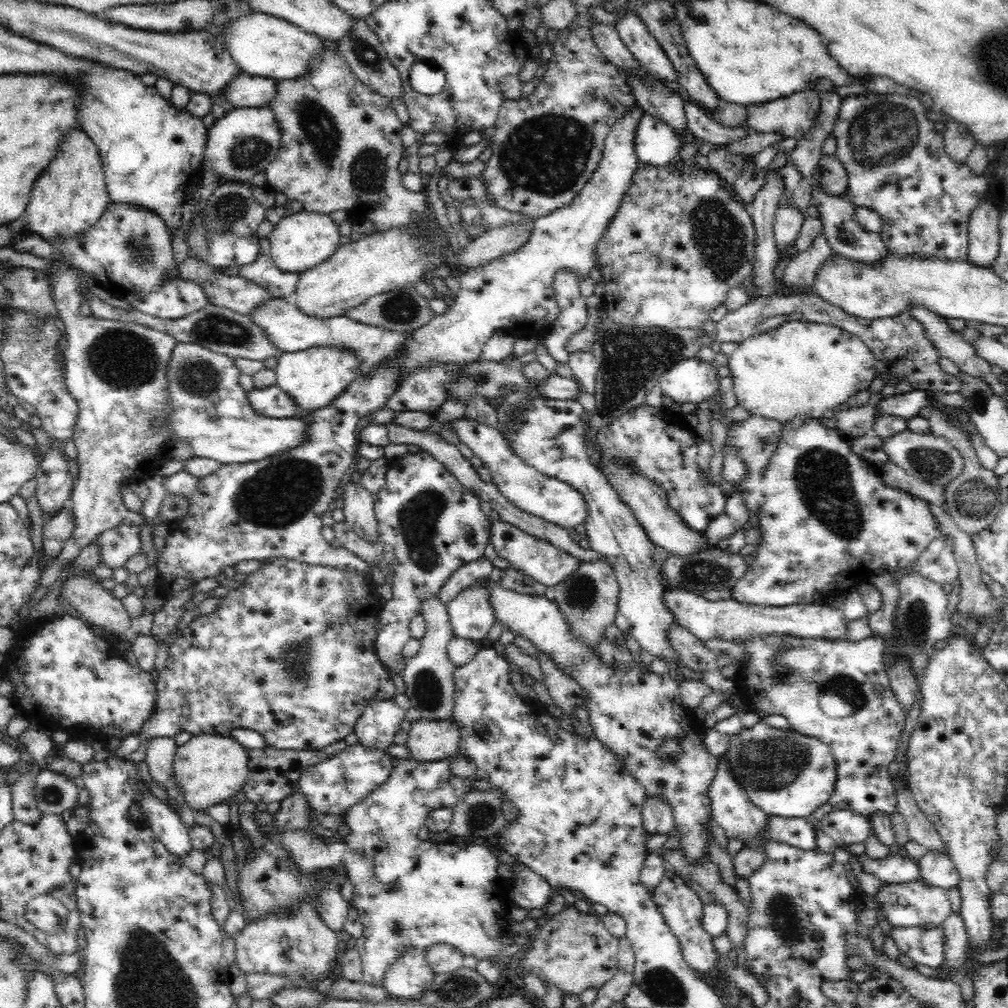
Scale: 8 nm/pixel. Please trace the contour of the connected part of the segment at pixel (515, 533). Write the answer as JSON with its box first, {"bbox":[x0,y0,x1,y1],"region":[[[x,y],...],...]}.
{"bbox":[490,518,580,587],"region":[[[502,518],[492,521],[492,532],[490,534],[490,546],[494,549],[497,557],[506,561],[510,569],[522,572],[523,575],[533,578],[534,581],[544,585],[544,587],[554,587],[558,582],[565,581],[566,577],[578,570],[580,561],[574,556],[554,547],[551,542],[540,540],[532,534],[527,534],[524,530],[505,522]]]}

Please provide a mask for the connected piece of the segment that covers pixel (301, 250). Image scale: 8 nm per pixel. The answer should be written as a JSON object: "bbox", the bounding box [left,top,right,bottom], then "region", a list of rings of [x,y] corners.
{"bbox":[267,211,339,273],"region":[[[300,211],[286,215],[274,225],[273,230],[267,235],[270,244],[269,255],[274,264],[287,273],[301,273],[313,266],[320,265],[322,261],[334,252],[339,244],[338,225],[332,222],[329,214]]]}

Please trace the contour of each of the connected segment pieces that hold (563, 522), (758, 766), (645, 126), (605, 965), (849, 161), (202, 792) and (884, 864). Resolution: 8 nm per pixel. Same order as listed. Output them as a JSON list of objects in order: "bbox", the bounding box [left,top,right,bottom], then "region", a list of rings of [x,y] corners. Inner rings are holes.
[{"bbox":[443,416,586,530],"region":[[[465,416],[447,420],[443,426],[454,432],[456,440],[470,448],[473,456],[480,458],[481,466],[488,468],[490,472],[489,482],[514,508],[568,530],[574,530],[579,524],[586,522],[585,501],[582,495],[569,484],[560,482],[557,478],[547,477],[526,464],[510,450],[500,430],[467,419]]]},{"bbox":[726,722,836,818],"region":[[[764,722],[741,731],[726,750],[730,773],[744,786],[758,809],[782,818],[805,818],[829,804],[836,782],[836,761],[830,747],[794,729],[778,729]]]},{"bbox":[634,114,684,167],"region":[[[645,114],[635,131],[634,144],[640,164],[661,167],[680,158],[684,141],[680,131]]]},{"bbox":[522,903,619,994],"region":[[[567,903],[563,910],[540,930],[542,936],[534,938],[522,966],[526,972],[538,972],[541,980],[556,984],[566,994],[579,994],[586,988],[600,988],[608,982],[617,969],[619,940],[606,928],[595,912],[580,912],[575,905]]]},{"bbox":[831,92,991,261],"region":[[[870,92],[870,98],[858,95],[847,95],[844,97],[841,103],[840,114],[838,114],[838,119],[831,134],[837,140],[836,157],[846,167],[847,174],[849,175],[846,198],[850,199],[857,207],[872,209],[882,217],[883,228],[882,232],[880,232],[880,238],[887,246],[888,251],[896,253],[900,257],[918,255],[918,257],[938,257],[942,260],[950,261],[968,261],[967,222],[969,221],[969,212],[988,193],[991,178],[986,175],[979,177],[978,174],[974,174],[973,170],[965,162],[958,163],[958,161],[950,158],[945,151],[943,136],[933,128],[934,122],[927,120],[926,113],[928,113],[926,109],[915,98],[902,98],[902,96],[894,96],[894,94],[892,96],[890,94],[888,96],[874,96],[874,92]],[[884,98],[886,98],[886,104],[890,104],[890,106],[878,104],[878,106],[870,108],[870,102],[884,100]]]},{"bbox":[171,735,249,812],"region":[[[193,735],[188,742],[178,746],[171,778],[191,811],[208,812],[214,806],[227,803],[236,792],[243,790],[249,776],[247,762],[247,749],[230,735]]]},{"bbox":[857,853,919,883],"region":[[[866,853],[857,857],[862,872],[878,878],[884,883],[903,883],[919,878],[916,859],[910,859],[904,853],[889,854],[884,858],[870,858]]]}]

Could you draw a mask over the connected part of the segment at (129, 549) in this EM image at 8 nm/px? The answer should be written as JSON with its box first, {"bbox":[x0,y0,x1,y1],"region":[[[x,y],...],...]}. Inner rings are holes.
{"bbox":[94,523,141,570],"region":[[[122,523],[113,530],[108,530],[94,542],[101,550],[101,561],[113,570],[126,565],[132,557],[141,552],[140,530],[129,523]]]}

